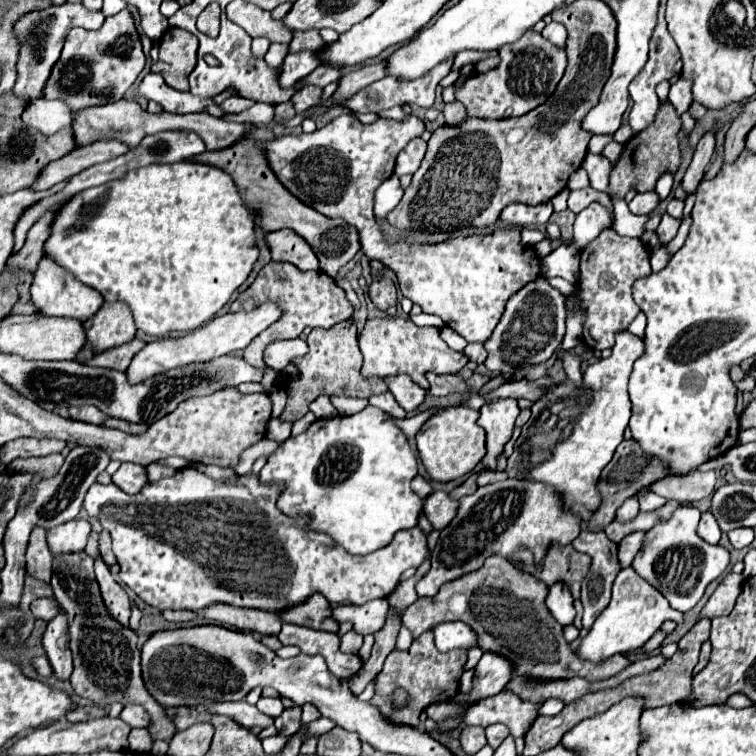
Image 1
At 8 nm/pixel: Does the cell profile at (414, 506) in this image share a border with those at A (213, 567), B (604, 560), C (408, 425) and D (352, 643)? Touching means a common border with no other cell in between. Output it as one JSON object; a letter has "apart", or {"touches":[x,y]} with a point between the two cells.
{"A":{"touches":[323,532]},"B":"apart","C":{"touches":[396,425]},"D":"apart"}

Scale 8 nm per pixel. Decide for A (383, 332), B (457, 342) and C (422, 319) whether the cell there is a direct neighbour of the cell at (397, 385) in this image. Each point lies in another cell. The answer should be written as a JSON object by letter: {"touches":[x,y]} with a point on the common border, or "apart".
{"A":{"touches":[410,378]},"B":"apart","C":"apart"}

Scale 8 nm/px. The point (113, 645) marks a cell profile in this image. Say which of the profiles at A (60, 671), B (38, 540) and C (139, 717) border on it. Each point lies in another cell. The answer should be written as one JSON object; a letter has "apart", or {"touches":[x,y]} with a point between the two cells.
{"A":{"touches":[68,639]},"B":{"touches":[51,569]},"C":{"touches":[143,709]}}

